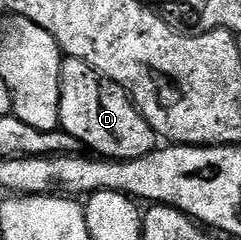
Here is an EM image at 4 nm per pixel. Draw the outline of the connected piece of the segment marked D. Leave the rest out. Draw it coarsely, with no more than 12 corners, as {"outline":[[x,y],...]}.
{"outline":[[86,62],[60,65],[60,128],[109,160],[156,133],[127,92]]}

